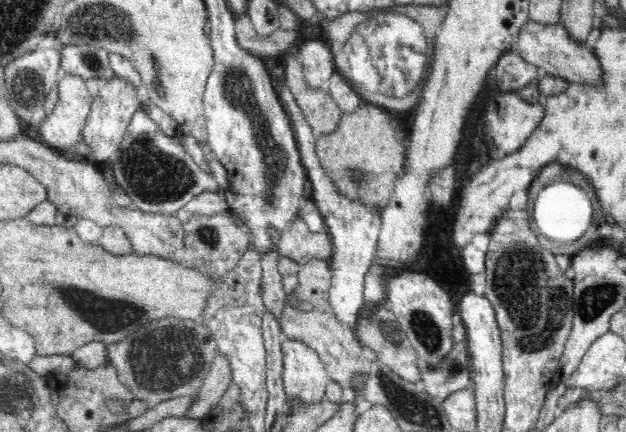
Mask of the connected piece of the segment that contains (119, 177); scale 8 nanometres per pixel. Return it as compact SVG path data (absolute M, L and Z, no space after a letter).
M139 105L137 111L125 129L125 136L119 151L112 162L113 184L120 185L125 193L131 198L131 207L139 211L151 211L151 213L175 215L192 197L204 191L217 191L217 180L203 172L193 162L191 155L188 155L176 136L168 137L161 132L159 126L147 116L146 109Z

